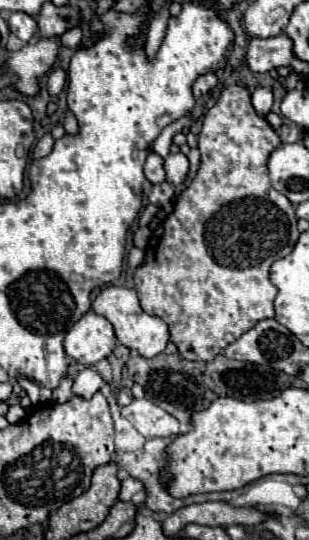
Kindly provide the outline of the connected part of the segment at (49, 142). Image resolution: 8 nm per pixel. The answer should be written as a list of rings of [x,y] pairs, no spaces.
[[[45,134],[37,144],[35,144],[35,148],[33,148],[33,152],[31,152],[31,156],[33,156],[33,160],[37,160],[37,158],[45,158],[47,154],[51,154],[51,150],[53,150],[53,138],[51,138],[51,134]]]

